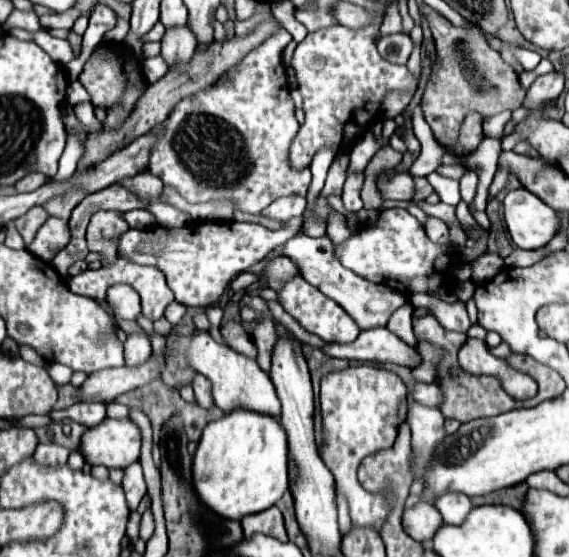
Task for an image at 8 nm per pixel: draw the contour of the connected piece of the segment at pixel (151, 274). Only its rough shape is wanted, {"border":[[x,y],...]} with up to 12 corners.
{"border":[[125,254],[99,270],[71,277],[70,290],[107,302],[107,290],[129,284],[143,314],[159,320],[175,300],[163,272]]}

